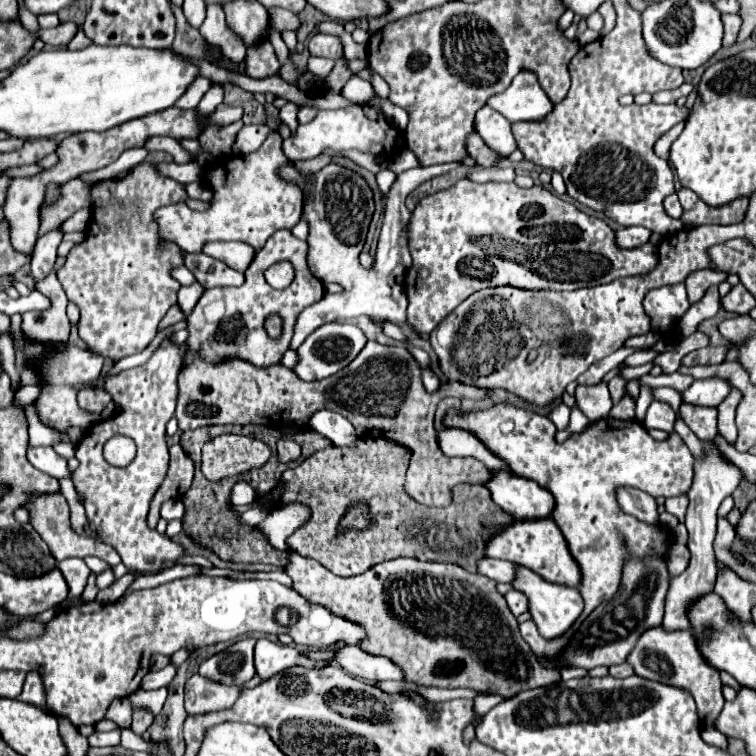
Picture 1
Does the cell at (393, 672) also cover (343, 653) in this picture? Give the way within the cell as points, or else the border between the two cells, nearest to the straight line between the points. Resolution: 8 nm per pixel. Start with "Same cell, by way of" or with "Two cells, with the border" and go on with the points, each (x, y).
Same cell, by way of (368, 664)

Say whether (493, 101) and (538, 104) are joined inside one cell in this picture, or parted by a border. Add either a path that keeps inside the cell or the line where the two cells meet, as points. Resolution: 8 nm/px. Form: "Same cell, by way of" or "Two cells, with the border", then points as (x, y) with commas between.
Same cell, by way of (510, 111)

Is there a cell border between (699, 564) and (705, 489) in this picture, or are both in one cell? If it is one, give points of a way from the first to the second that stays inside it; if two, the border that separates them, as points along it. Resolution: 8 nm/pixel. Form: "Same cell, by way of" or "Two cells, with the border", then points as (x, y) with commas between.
Same cell, by way of (705, 550)

